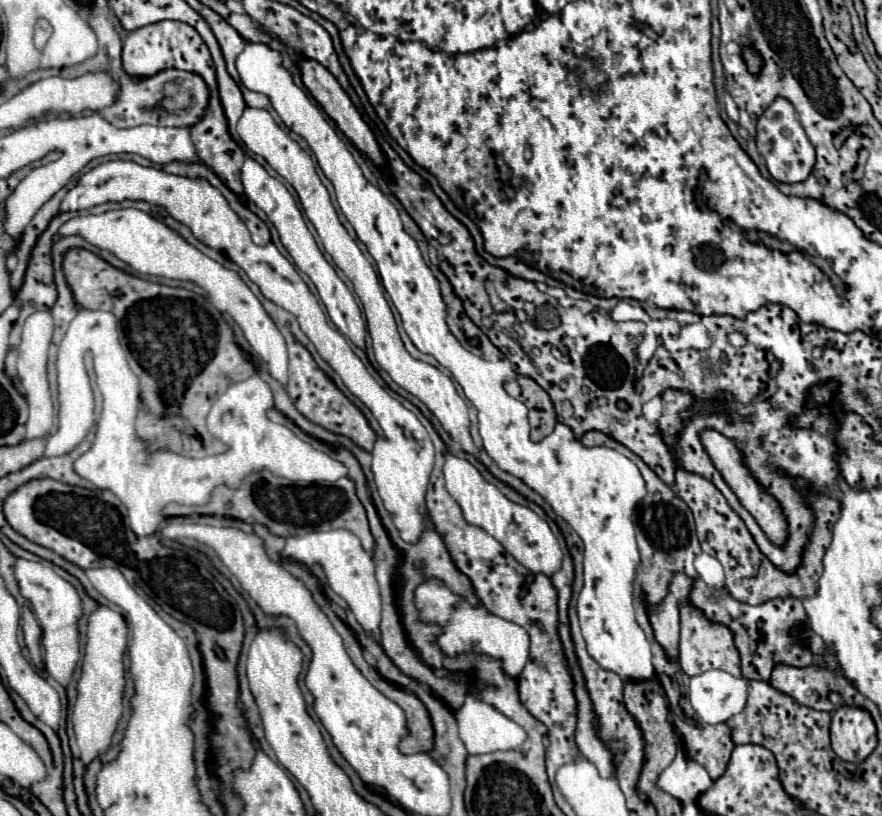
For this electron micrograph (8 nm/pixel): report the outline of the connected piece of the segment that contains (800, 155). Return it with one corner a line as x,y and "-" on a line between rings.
777,97
767,107
767,111
759,117
759,121
757,121
757,149
759,149
761,157
765,159
767,169
773,175
773,179
779,179
783,183
805,181
805,177
809,177
809,173
813,171
815,149
813,149
811,141
807,139
805,129
801,127
793,105
783,97

